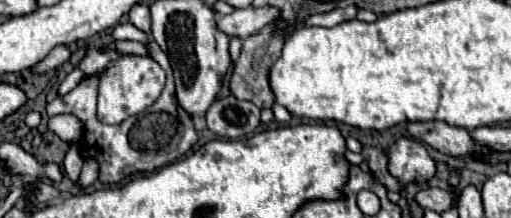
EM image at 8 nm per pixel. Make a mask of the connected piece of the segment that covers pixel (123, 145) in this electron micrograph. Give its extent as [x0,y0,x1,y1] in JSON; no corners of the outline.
[47,40,197,184]

